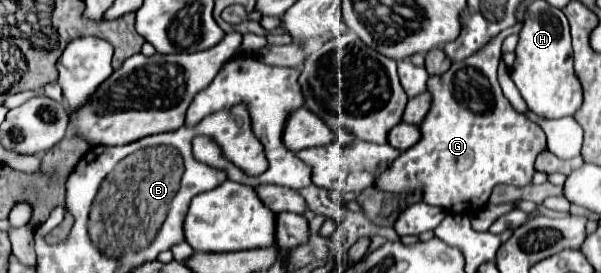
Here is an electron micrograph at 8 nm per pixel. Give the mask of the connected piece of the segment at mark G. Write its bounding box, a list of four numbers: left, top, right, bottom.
[375,23,547,214]

